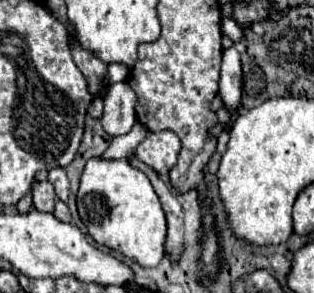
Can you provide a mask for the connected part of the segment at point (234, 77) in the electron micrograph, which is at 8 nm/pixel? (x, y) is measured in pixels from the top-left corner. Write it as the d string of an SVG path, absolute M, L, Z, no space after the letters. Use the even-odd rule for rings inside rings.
M242 36L240 42L234 42L230 48L224 50L222 58L222 72L220 72L220 90L218 94L224 98L224 106L230 110L236 110L240 106L240 94L242 94L242 68L240 68L240 56L246 50L246 38Z

